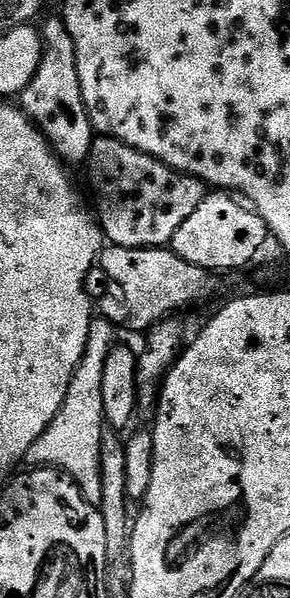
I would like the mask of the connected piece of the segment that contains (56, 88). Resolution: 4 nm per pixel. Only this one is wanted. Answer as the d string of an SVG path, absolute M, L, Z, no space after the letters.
M64 17L49 18L45 23L40 23L39 29L45 47L31 84L27 84L19 96L19 105L21 111L44 134L54 154L66 167L74 168L80 162L81 165L88 163L95 137L87 108L83 104L83 88L79 84L77 45L75 40L71 40L71 32L67 32Z

